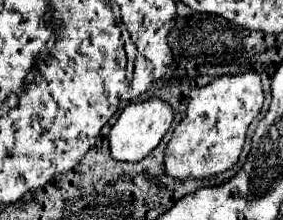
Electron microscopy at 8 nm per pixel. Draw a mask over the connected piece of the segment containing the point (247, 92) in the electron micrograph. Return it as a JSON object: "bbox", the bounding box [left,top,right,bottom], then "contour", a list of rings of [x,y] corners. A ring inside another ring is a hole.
{"bbox":[165,72,263,180],"contour":[[[255,72],[221,76],[203,88],[191,90],[187,112],[173,130],[165,148],[165,176],[173,180],[205,180],[233,168],[243,150],[247,128],[261,112],[261,106],[263,90]]]}

